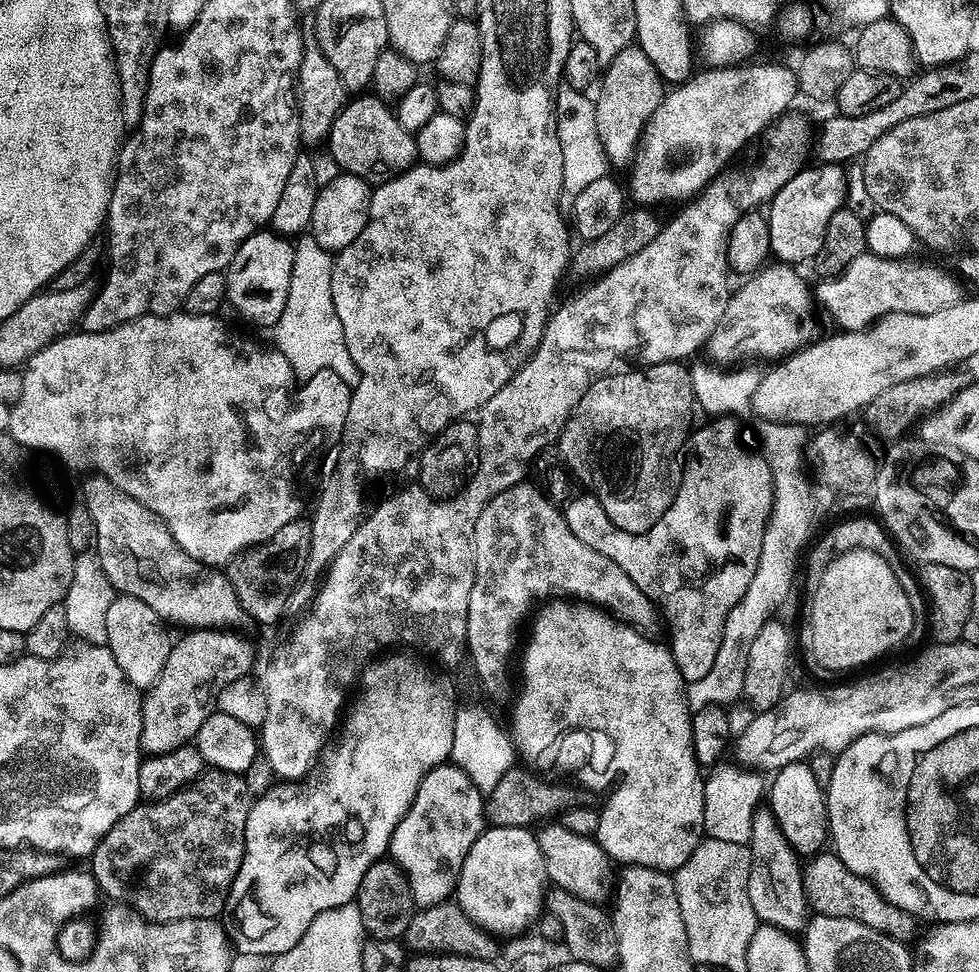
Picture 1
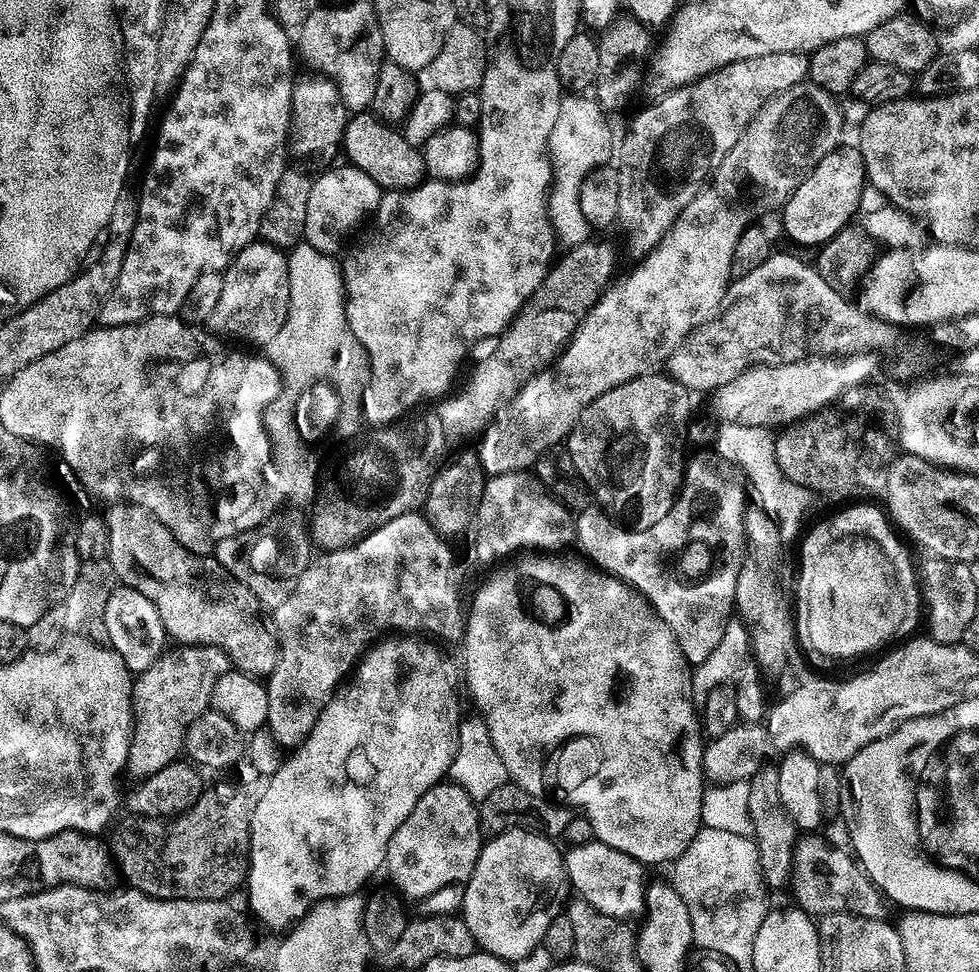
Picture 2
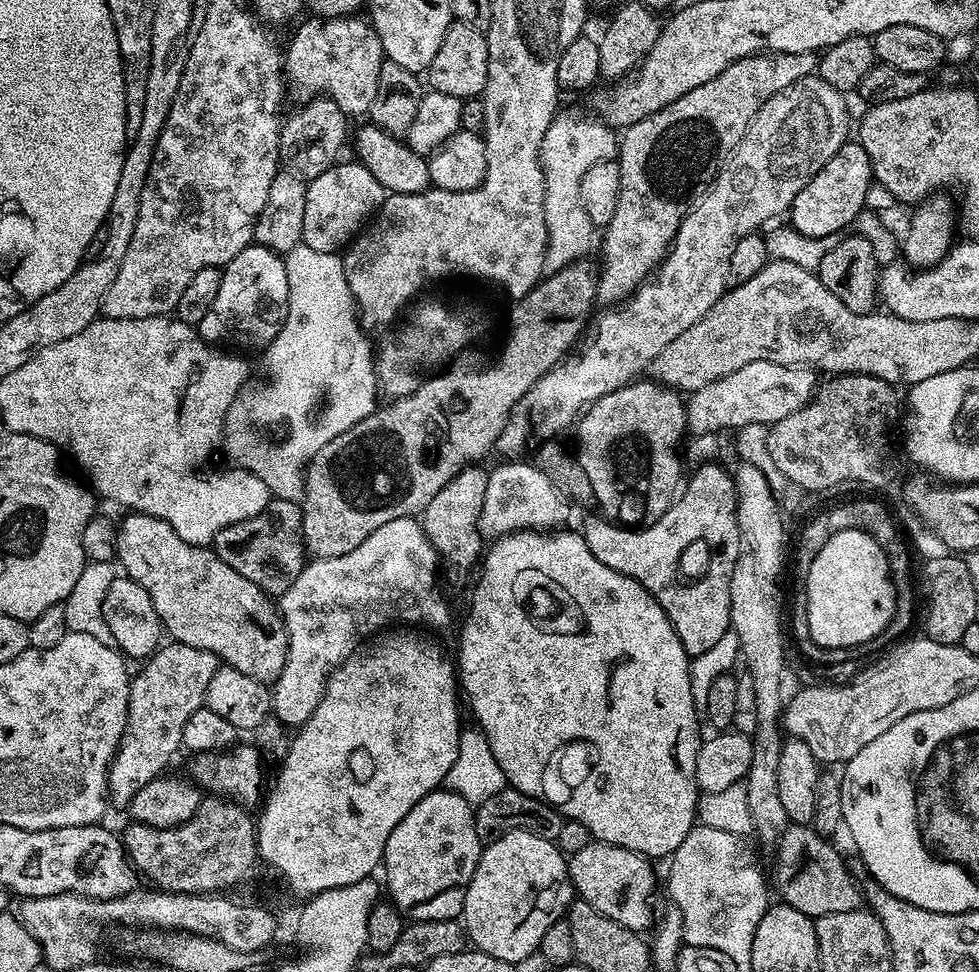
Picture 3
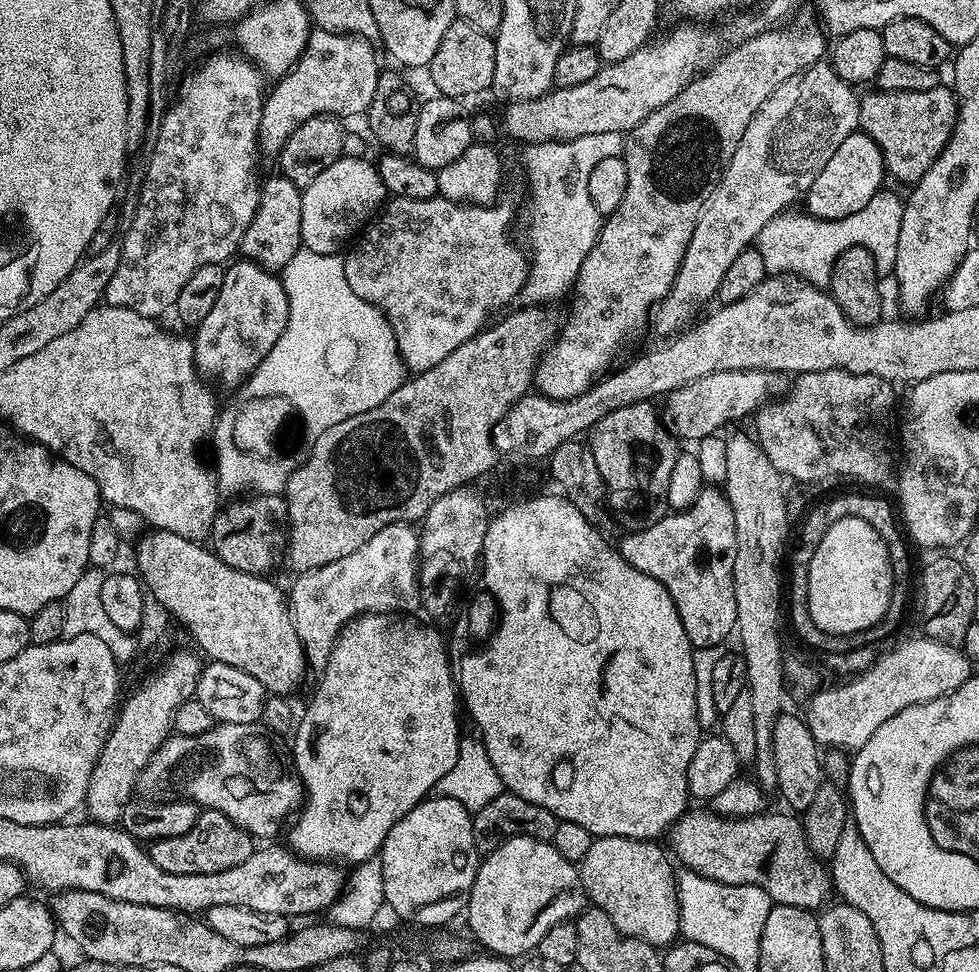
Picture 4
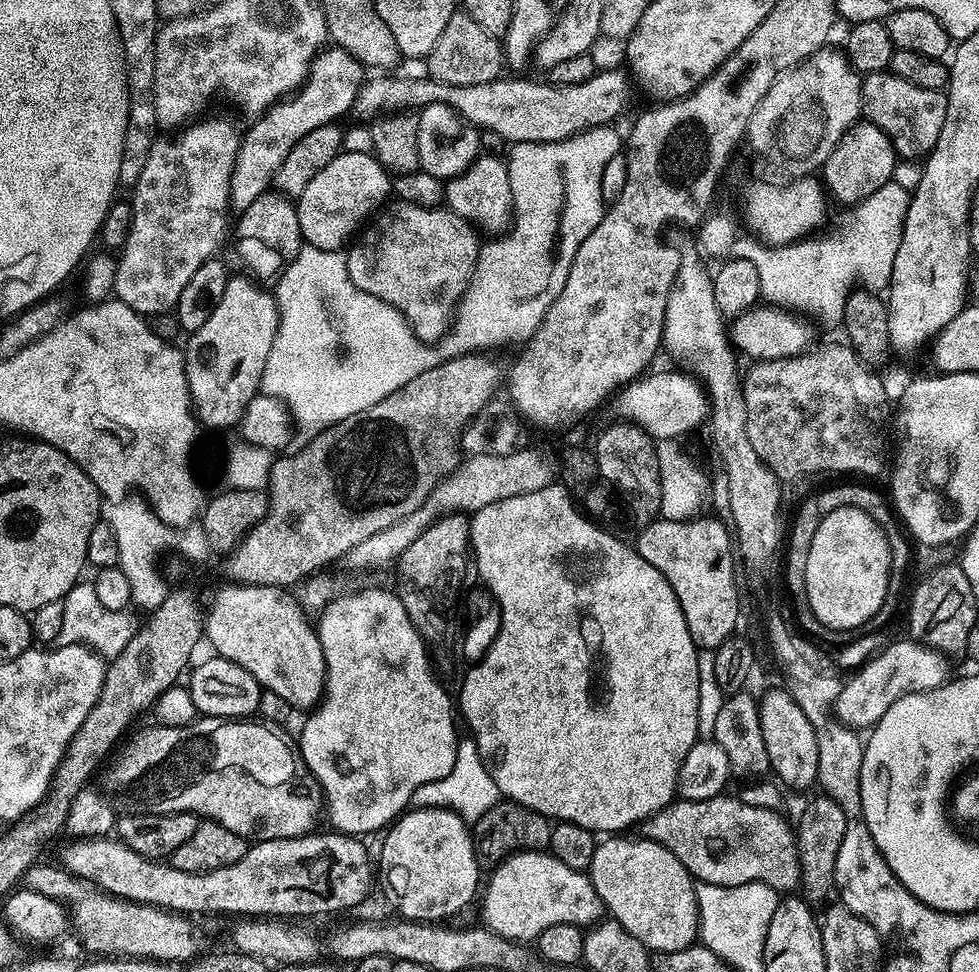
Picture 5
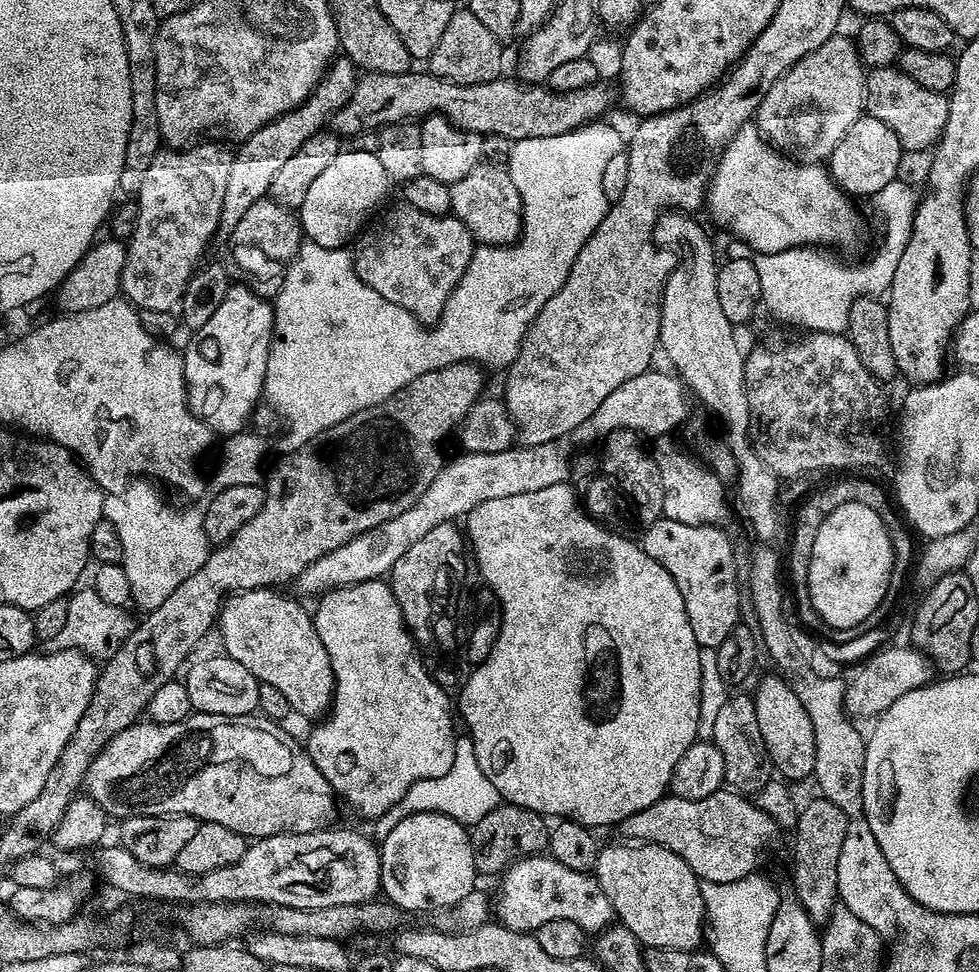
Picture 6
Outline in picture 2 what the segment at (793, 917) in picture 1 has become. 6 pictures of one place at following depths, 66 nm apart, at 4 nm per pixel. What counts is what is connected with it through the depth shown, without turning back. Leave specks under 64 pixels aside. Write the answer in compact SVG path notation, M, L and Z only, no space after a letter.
M765 766L748 781L750 786L750 826L756 841L760 879L769 889L789 887L794 876L794 857L798 852L798 829L789 819L778 795L778 767Z

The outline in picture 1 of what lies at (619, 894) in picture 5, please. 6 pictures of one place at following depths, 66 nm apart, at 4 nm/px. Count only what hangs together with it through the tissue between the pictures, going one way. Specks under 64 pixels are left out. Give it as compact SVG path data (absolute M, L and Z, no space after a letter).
M548 822L539 829L538 839L544 855L544 869L553 885L591 904L603 905L604 899L614 892L613 861L604 853L604 849L591 836L579 836L571 833L560 822Z

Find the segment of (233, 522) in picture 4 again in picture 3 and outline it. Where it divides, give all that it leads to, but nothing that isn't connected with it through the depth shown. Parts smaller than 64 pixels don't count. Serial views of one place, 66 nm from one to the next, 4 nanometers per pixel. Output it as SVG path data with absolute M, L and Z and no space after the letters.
M273 499L265 511L257 514L256 517L240 521L234 526L226 526L220 531L214 541L214 551L222 558L222 562L226 562L226 566L238 570L242 578L250 578L250 582L258 584L267 596L279 598L286 590L290 590L290 586L294 586L294 578L302 574L306 563L304 531L302 530L303 517L304 513L299 503Z

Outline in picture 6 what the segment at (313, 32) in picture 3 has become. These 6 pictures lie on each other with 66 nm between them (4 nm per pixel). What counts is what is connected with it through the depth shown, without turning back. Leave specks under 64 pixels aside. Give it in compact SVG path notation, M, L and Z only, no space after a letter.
M347 58L333 59L324 77L318 82L318 86L304 102L294 110L266 122L254 134L250 134L244 140L239 141L238 147L232 152L230 162L230 175L226 178L226 195L222 198L222 214L220 215L220 232L231 234L234 226L242 219L242 214L254 206L254 202L265 199L272 191L274 174L278 174L279 168L290 159L296 151L314 133L321 131L329 123L336 111L350 98L352 91L356 89L358 69Z

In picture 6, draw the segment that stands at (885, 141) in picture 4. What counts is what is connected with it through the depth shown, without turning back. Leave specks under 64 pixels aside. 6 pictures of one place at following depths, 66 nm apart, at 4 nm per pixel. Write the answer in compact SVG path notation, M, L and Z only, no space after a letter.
M896 66L871 69L864 82L864 91L867 115L878 118L878 122L886 122L886 126L898 134L898 142L905 153L931 149L939 140L948 117L948 96L945 93L918 86L914 78Z

